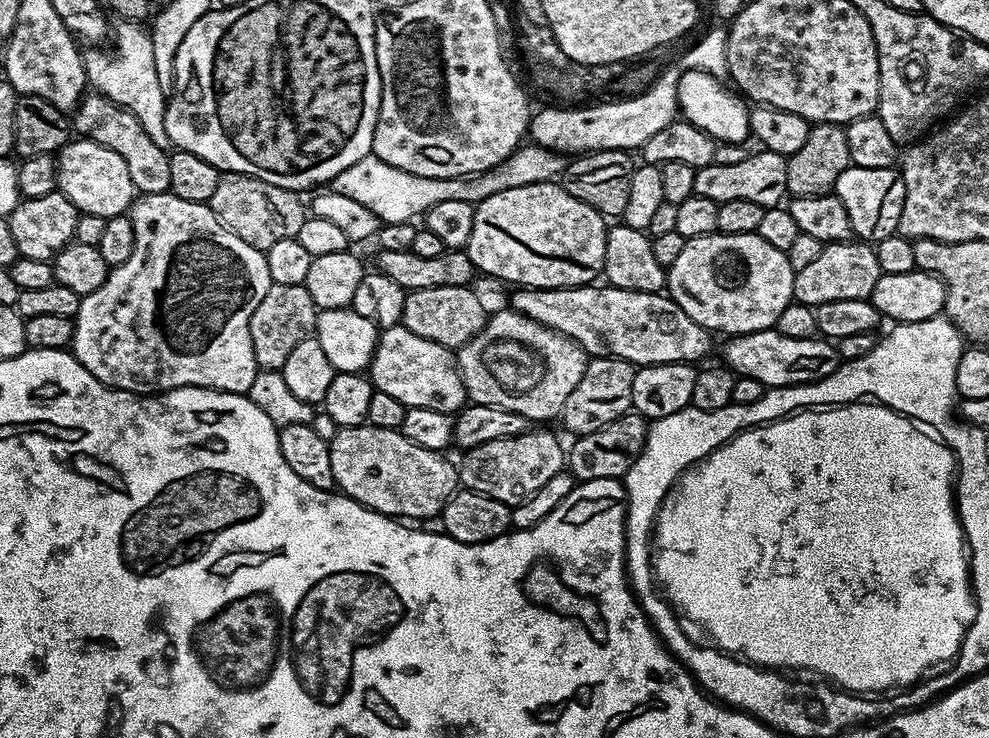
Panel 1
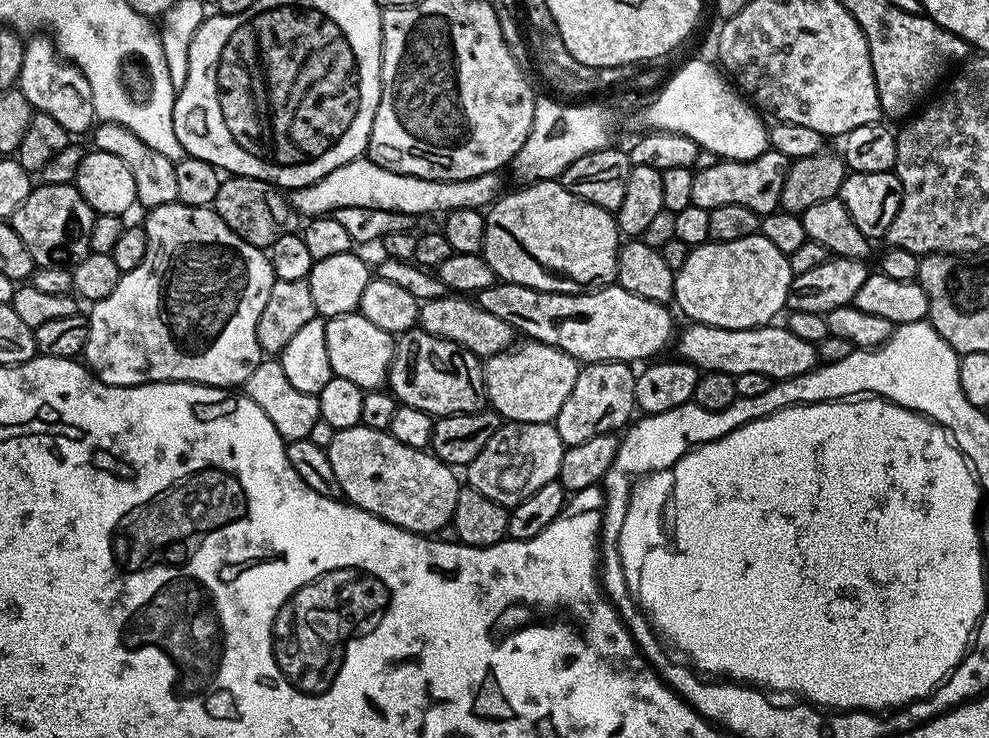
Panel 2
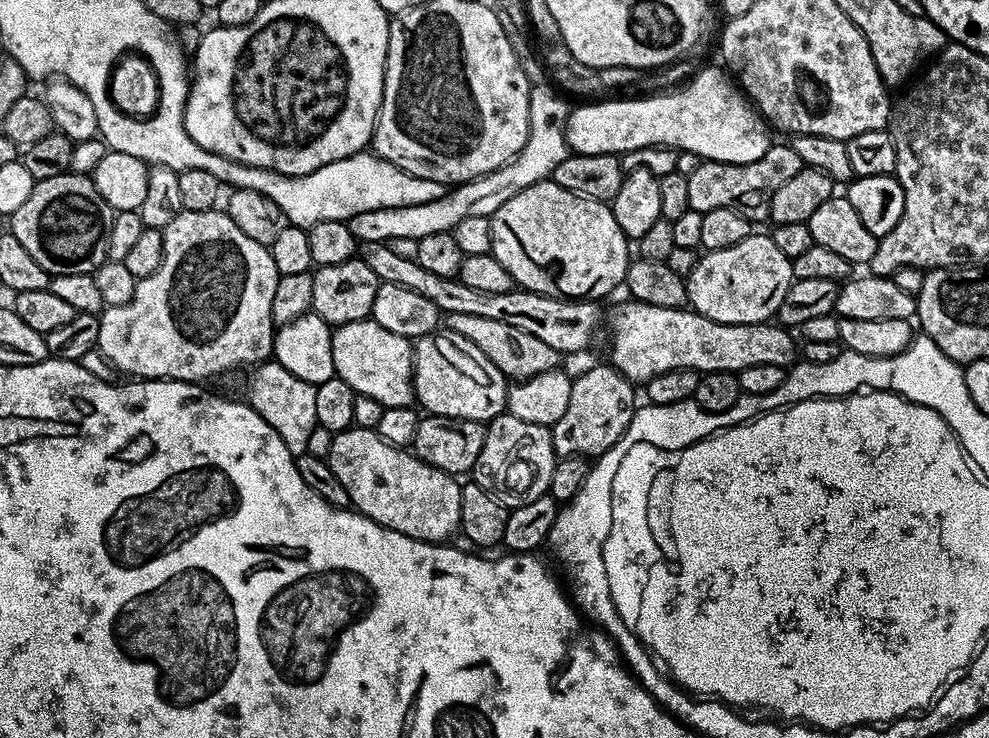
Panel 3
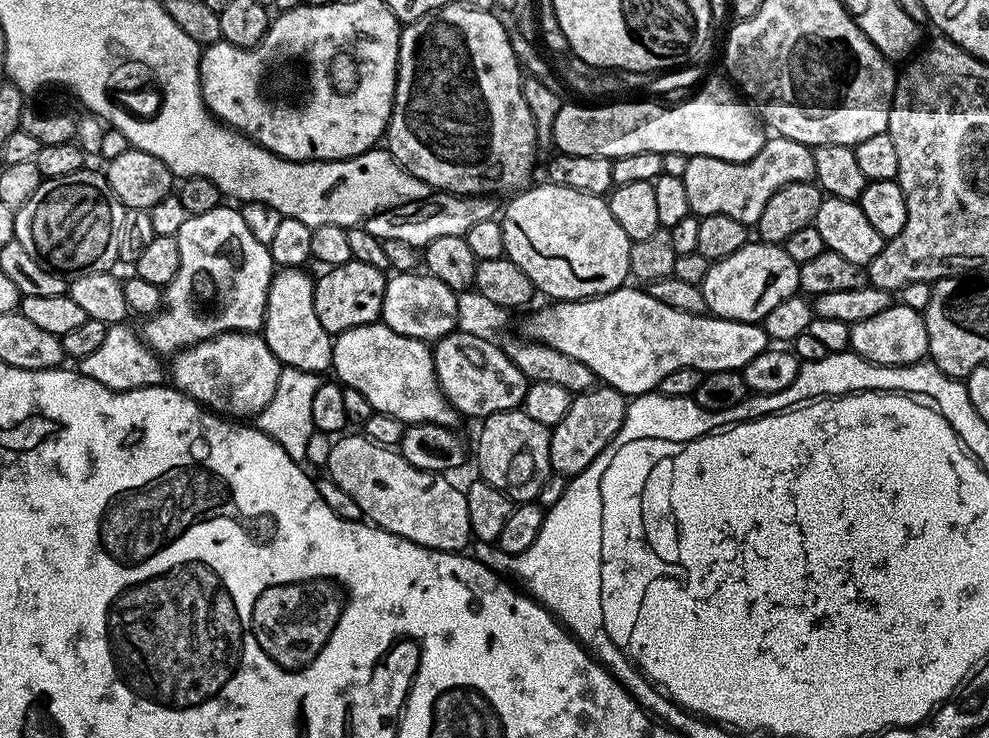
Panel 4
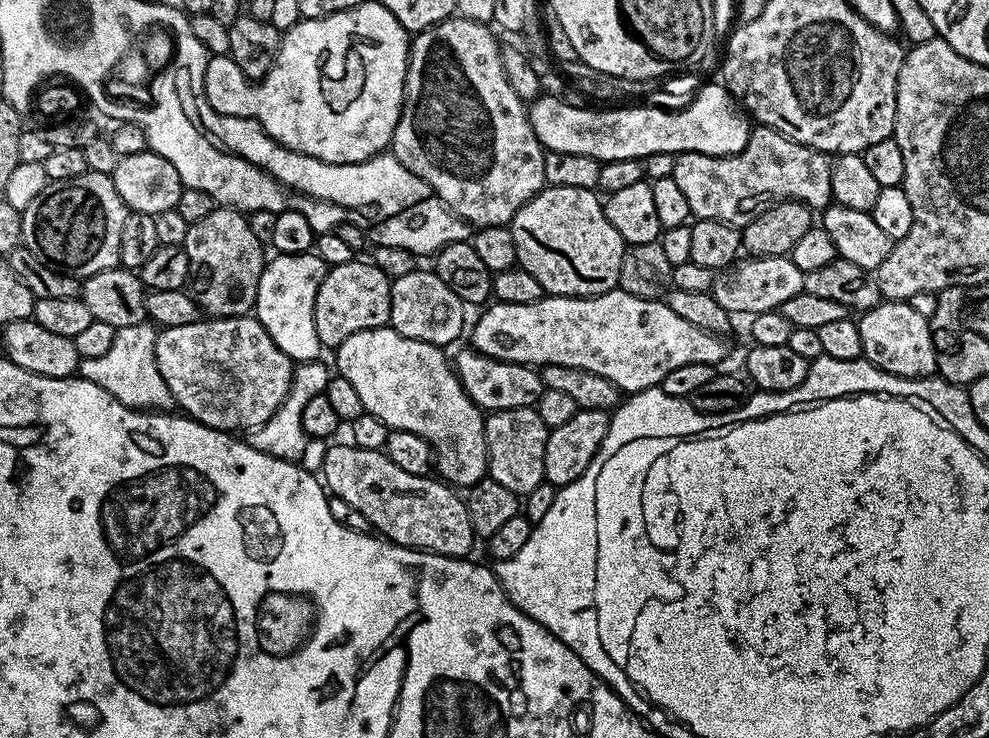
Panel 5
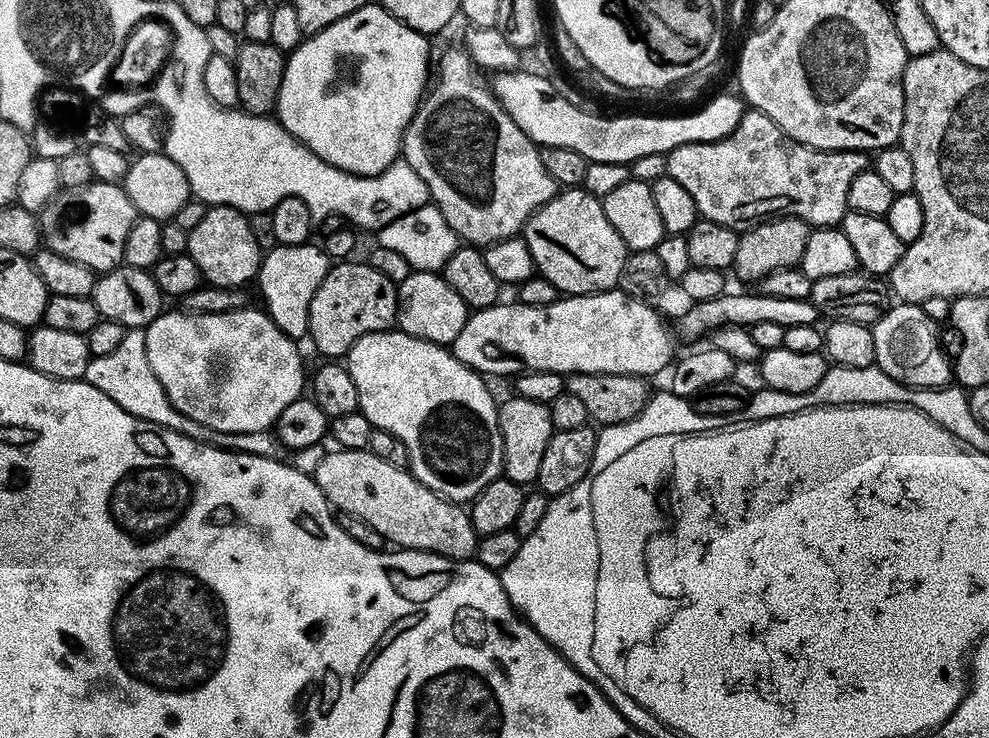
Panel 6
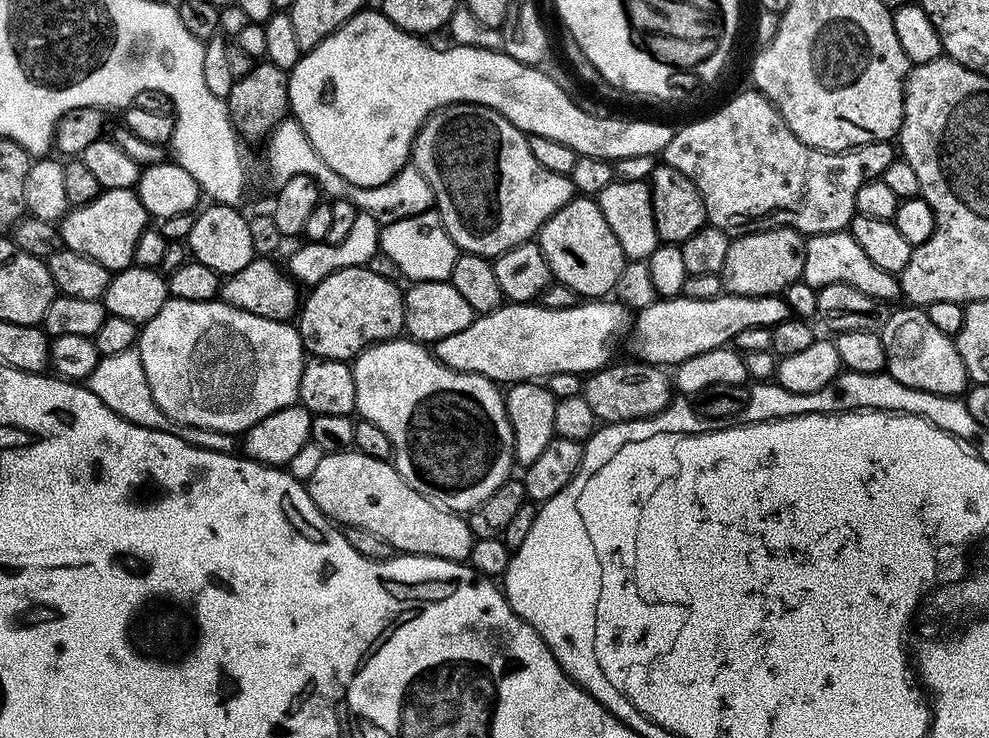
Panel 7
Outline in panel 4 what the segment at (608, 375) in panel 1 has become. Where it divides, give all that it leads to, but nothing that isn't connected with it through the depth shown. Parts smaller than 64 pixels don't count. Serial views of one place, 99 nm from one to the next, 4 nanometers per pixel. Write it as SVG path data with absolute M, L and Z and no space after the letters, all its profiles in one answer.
M593 386L585 392L573 395L570 410L551 429L550 438L550 466L552 472L558 476L574 477L582 474L602 450L606 450L609 442L622 430L622 422L626 418L628 400L616 388L607 386Z

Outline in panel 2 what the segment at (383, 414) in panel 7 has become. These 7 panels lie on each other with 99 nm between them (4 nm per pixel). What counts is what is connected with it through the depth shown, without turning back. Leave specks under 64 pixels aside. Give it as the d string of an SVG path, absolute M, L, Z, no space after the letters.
M359 314L334 316L325 323L326 354L330 354L330 366L334 376L350 378L350 382L365 390L380 390L385 387L388 367L392 364L394 347L393 333L374 326Z

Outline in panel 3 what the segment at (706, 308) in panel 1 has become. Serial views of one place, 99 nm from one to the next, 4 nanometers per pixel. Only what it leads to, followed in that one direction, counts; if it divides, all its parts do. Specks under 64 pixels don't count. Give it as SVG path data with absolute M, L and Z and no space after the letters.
M753 234L747 236L738 246L726 246L726 250L704 252L694 266L694 270L686 277L688 286L688 304L691 311L702 314L714 322L723 324L763 324L771 321L776 315L778 306L782 306L782 298L786 298L786 290L791 286L792 262L774 246L771 235Z

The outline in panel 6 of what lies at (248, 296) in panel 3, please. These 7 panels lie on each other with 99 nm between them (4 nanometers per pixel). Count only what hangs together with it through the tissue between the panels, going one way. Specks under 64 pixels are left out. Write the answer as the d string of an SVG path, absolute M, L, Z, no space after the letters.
M209 207L206 218L188 233L187 255L194 258L201 277L213 288L243 289L257 279L262 249L254 242L252 221L237 208Z

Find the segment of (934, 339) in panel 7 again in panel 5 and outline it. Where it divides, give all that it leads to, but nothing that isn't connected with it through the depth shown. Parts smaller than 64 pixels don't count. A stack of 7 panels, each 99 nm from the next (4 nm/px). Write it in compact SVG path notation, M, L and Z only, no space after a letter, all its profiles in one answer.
M884 300L859 317L862 334L863 359L895 376L920 380L923 376L935 376L936 347L932 341L929 317L918 314L911 303Z

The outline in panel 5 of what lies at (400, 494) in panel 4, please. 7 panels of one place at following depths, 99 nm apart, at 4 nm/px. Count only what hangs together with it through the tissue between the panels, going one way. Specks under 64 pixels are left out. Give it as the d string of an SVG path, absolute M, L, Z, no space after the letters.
M351 442L333 443L329 447L322 480L331 495L342 498L342 502L350 502L350 506L359 510L383 539L403 548L435 552L438 556L464 558L469 555L474 533L468 505L455 487L431 475L406 474L406 470L394 466L383 451L357 448Z

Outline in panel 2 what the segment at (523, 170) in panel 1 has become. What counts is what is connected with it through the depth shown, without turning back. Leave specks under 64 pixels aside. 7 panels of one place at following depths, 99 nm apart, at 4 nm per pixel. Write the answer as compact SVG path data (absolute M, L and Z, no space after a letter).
M361 158L346 162L346 166L338 166L338 170L326 174L326 178L317 180L310 186L295 189L291 193L290 203L304 218L334 214L339 208L346 206L366 206L419 218L428 216L431 212L447 214L459 208L487 209L501 195L500 178L500 172L491 172L478 174L478 178L469 180L427 180L398 174L394 170L378 166L370 159Z

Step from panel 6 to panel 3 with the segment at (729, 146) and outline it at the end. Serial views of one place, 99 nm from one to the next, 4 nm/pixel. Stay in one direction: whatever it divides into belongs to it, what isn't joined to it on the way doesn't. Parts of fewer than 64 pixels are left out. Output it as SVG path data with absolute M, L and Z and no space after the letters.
M773 143L758 158L749 164L723 164L717 160L705 160L688 176L690 182L690 209L694 212L706 213L719 208L733 208L738 210L746 219L759 222L769 219L768 207L770 198L774 198L774 190L783 186L798 170L802 170L804 163L798 154L794 154L791 143Z

